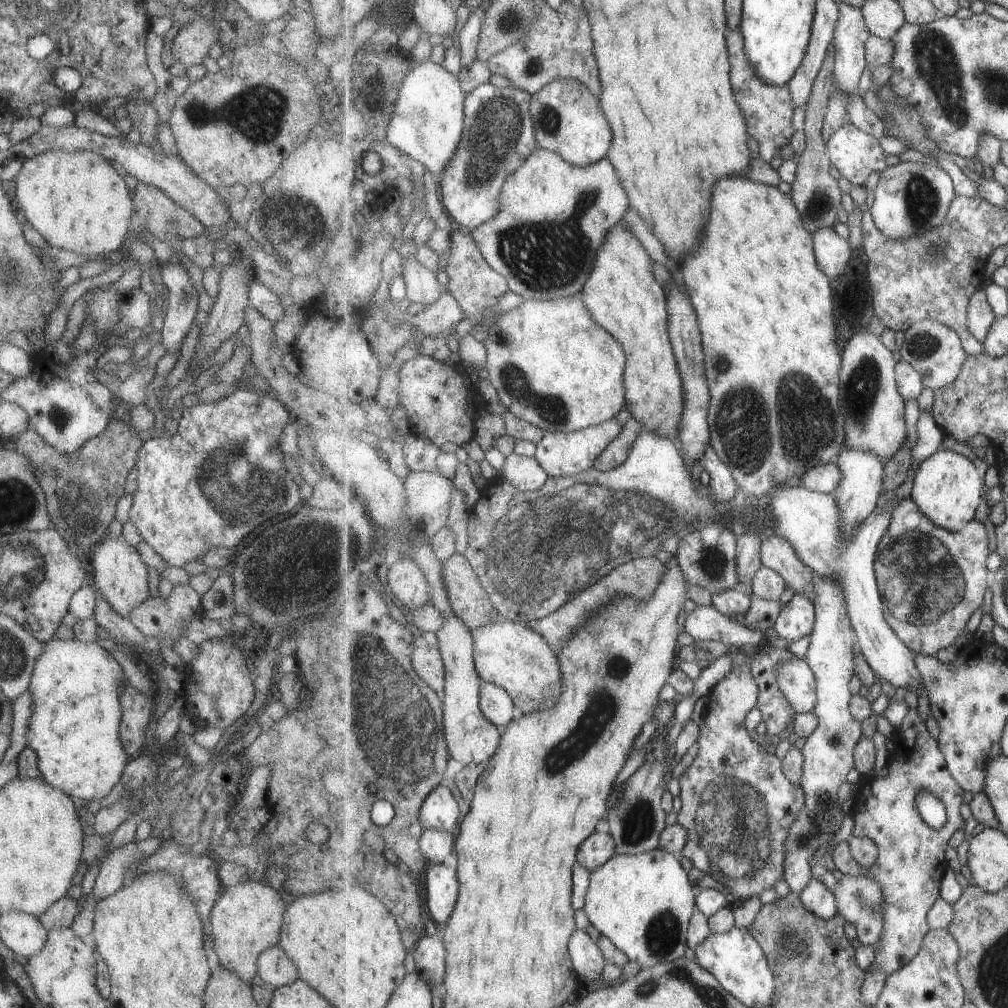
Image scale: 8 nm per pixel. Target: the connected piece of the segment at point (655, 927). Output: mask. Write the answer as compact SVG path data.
M657 848L649 852L645 852L639 855L616 855L607 862L600 869L596 869L592 872L592 882L590 884L588 898L586 899L586 904L584 907L591 925L595 927L599 933L607 937L619 950L621 950L630 961L639 962L642 968L650 968L651 966L656 966L657 964L662 964L663 962L672 962L677 958L685 957L685 952L687 952L688 947L688 933L689 926L691 923L691 918L697 909L697 896L698 890L693 887L691 880L689 880L689 874L685 872L685 868L681 866L680 857L667 852L667 850L661 850Z

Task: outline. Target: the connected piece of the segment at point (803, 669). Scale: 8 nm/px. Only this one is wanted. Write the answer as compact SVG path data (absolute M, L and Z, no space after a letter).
M789 658L777 666L777 682L795 714L814 712L818 703L815 672L804 658Z

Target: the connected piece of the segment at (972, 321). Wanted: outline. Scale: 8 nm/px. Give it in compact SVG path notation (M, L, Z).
M985 287L978 289L976 294L973 294L968 309L968 326L971 334L979 342L985 344L996 318L997 314L995 314L989 303Z

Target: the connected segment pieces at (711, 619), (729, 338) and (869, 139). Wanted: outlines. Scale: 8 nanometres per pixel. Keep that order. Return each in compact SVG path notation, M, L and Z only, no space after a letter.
M714 605L698 606L684 623L684 630L697 641L719 641L731 649L766 640L761 630L751 630L739 620L731 620Z
M729 176L721 178L713 188L713 206L711 218L705 228L705 236L695 250L687 254L683 266L684 284L691 298L691 304L699 316L699 328L702 334L702 344L706 363L706 374L709 378L712 400L710 403L709 425L711 432L711 446L729 466L738 487L755 498L773 494L781 488L795 488L803 486L803 476L819 466L832 463L844 450L847 442L845 432L845 418L841 416L841 392L839 392L839 370L841 370L841 352L837 350L837 332L835 332L835 318L833 318L833 286L831 280L821 272L817 258L815 258L814 238L807 230L801 212L790 195L783 194L779 188L767 186L758 181L743 178L743 176Z
M845 124L826 141L831 163L852 185L864 186L867 178L888 168L888 154L875 136Z

